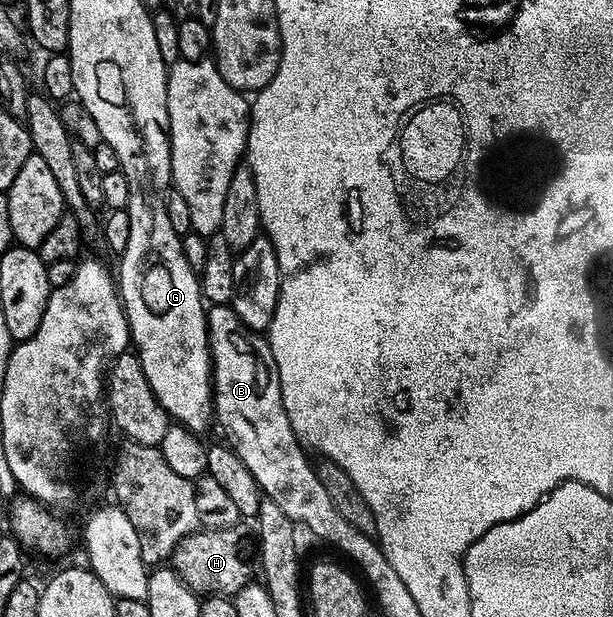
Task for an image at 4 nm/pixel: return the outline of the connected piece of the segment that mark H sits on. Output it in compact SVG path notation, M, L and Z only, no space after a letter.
M239 526L198 529L184 538L172 552L172 570L178 572L185 585L201 597L217 593L234 597L254 579L252 567L248 564L248 543L240 530Z

